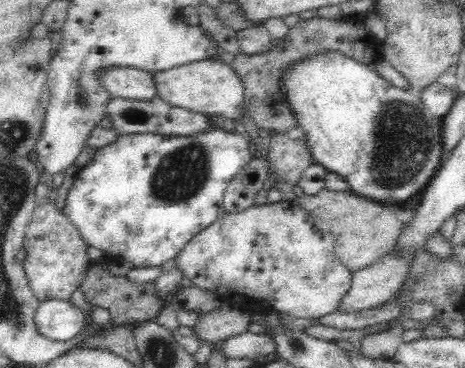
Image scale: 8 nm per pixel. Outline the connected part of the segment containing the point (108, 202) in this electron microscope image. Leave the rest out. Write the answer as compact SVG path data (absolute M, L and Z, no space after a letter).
M213 127L208 132L194 132L190 136L168 136L150 133L136 133L119 135L114 142L96 149L94 157L75 174L72 186L69 188L62 212L68 217L70 223L78 229L78 234L86 246L98 248L102 251L104 258L119 258L118 262L130 262L134 267L161 266L164 262L174 259L178 252L184 248L193 236L202 229L210 226L223 212L223 194L228 183L246 166L253 158L248 142L244 136L233 132Z

